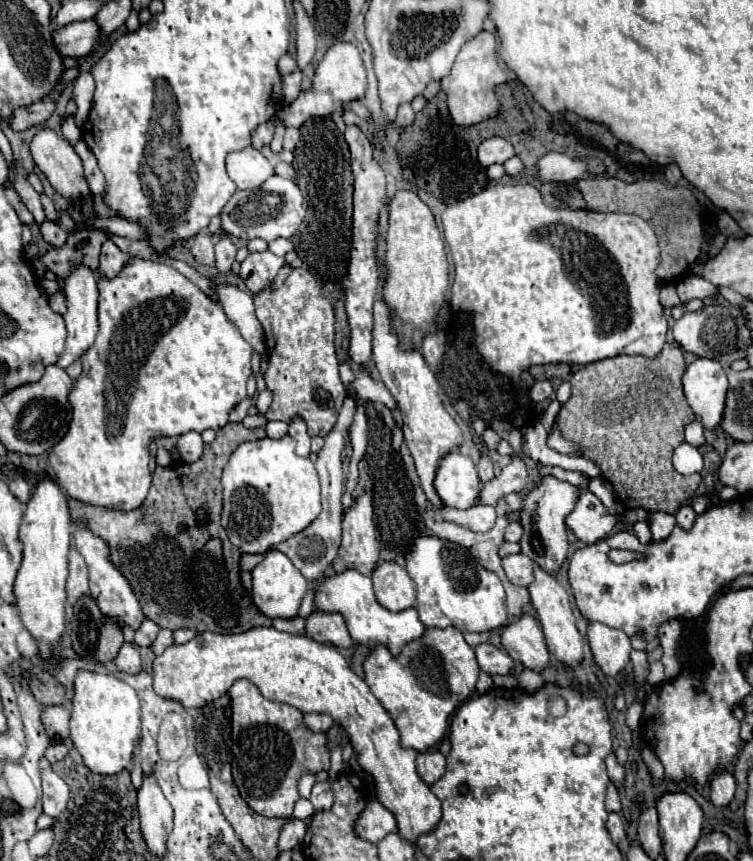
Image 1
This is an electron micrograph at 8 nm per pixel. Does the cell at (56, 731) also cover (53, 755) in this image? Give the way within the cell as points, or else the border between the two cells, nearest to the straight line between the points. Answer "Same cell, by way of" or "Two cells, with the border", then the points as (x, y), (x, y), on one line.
Two cells, with the border (50, 742), (62, 743), (69, 741)

